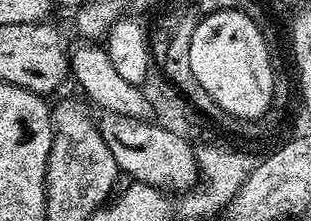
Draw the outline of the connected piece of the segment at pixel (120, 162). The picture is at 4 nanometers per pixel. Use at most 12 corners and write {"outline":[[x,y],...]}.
{"outline":[[155,122],[98,125],[119,171],[165,191],[195,187],[193,145]]}

